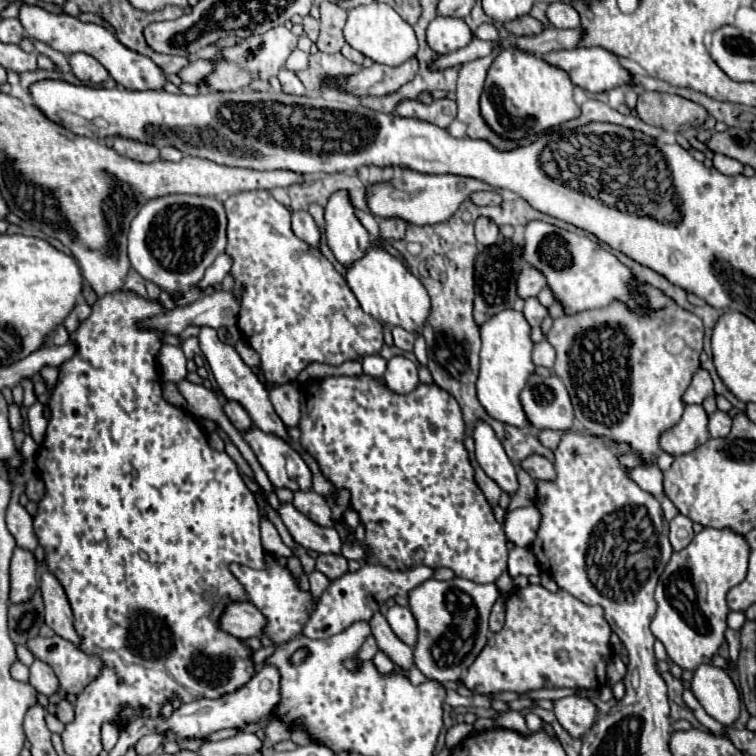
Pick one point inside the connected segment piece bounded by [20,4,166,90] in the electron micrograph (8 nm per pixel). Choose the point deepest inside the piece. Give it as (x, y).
(68, 35)

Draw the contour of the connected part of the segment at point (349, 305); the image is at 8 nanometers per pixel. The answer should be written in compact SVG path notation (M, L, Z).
M266 190L232 194L224 202L224 208L228 216L228 244L224 252L232 258L230 276L234 278L234 294L238 294L240 304L238 330L248 346L258 352L266 380L274 384L288 384L314 362L340 366L348 360L380 354L384 346L384 324L360 308L344 276L322 256L318 248L312 248L294 236L288 208L276 202Z

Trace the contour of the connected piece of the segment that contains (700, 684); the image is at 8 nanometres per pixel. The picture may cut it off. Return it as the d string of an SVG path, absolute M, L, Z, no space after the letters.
M712 664L696 668L692 692L704 710L724 726L730 726L740 714L740 692L732 678Z

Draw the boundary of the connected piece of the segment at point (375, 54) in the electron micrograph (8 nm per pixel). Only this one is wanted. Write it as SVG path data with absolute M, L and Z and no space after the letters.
M372 2L368 6L358 6L348 10L344 38L352 48L362 52L370 60L386 66L400 66L402 62L406 62L418 52L418 40L412 26L406 20L402 20L388 4L380 4L380 2Z

